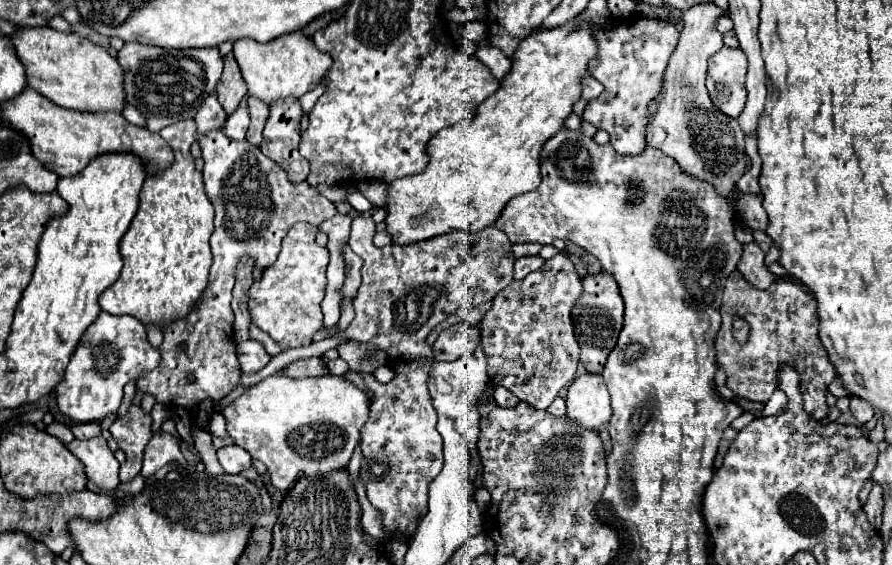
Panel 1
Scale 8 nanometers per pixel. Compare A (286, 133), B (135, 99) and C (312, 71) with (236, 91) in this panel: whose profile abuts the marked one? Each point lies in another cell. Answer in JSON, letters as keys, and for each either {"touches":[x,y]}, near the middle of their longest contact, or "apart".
{"A":"apart","B":{"touches":[220,76]},"C":{"touches":[240,72]}}

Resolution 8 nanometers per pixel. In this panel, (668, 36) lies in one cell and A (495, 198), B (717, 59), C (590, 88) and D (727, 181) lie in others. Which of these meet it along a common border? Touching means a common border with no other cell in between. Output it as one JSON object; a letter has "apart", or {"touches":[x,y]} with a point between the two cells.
{"A":{"touches":[597,51]},"B":"apart","C":{"touches":[601,84]},"D":{"touches":[661,87]}}

